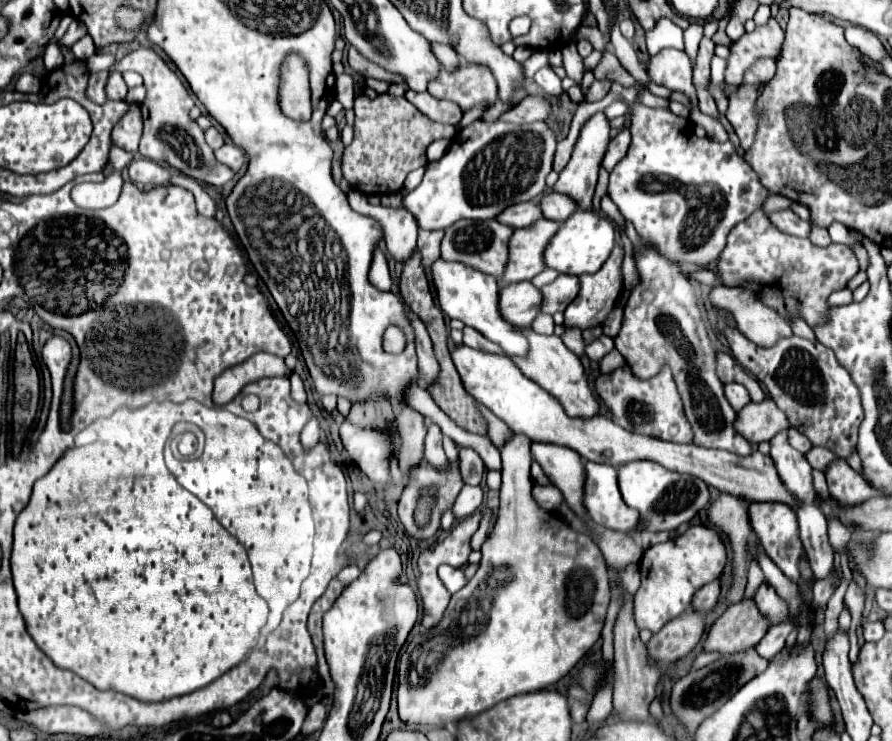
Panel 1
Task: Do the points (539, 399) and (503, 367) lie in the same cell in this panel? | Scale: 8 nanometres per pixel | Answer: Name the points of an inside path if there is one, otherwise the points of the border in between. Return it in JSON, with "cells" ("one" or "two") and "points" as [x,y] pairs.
{"cells":"one","points":[[536,401]]}

